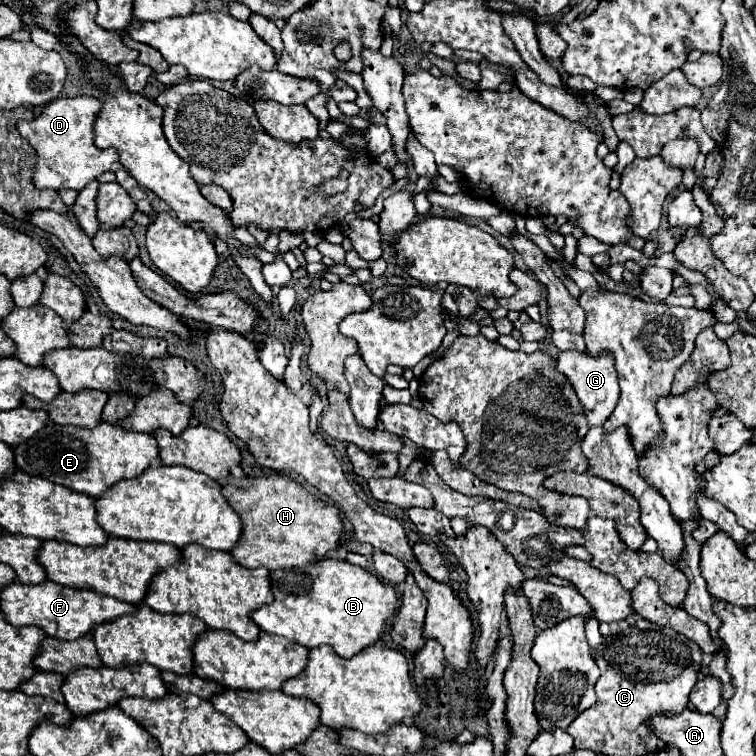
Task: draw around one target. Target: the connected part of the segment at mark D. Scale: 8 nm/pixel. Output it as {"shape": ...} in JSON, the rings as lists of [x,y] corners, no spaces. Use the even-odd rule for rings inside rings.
{"shape":[[[74,97],[74,99],[56,99],[52,103],[48,103],[42,113],[32,119],[32,121],[20,121],[16,123],[18,133],[34,147],[36,151],[36,167],[32,173],[32,183],[38,189],[82,189],[86,183],[90,183],[92,179],[96,179],[98,175],[110,171],[116,163],[118,163],[118,153],[116,149],[98,149],[94,145],[94,121],[96,121],[96,113],[100,111],[102,101],[94,99],[94,97]]]}

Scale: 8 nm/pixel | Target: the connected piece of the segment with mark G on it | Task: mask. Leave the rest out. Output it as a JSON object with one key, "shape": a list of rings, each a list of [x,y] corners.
{"shape":[[[564,351],[558,357],[556,363],[556,371],[560,371],[564,377],[568,377],[568,381],[572,383],[584,413],[588,417],[590,427],[600,427],[614,411],[618,397],[620,397],[620,389],[618,389],[618,375],[614,369],[614,359],[610,355],[600,355],[600,357],[592,357],[588,353],[578,353],[578,351]]]}

